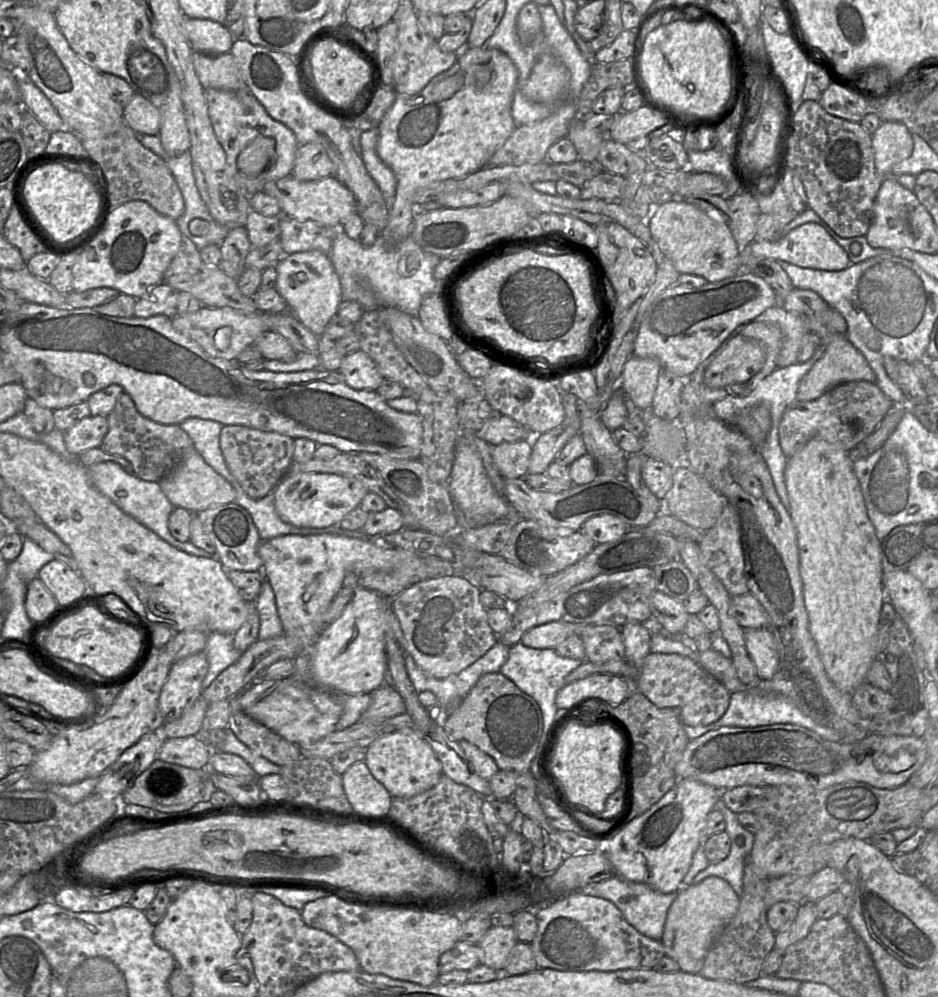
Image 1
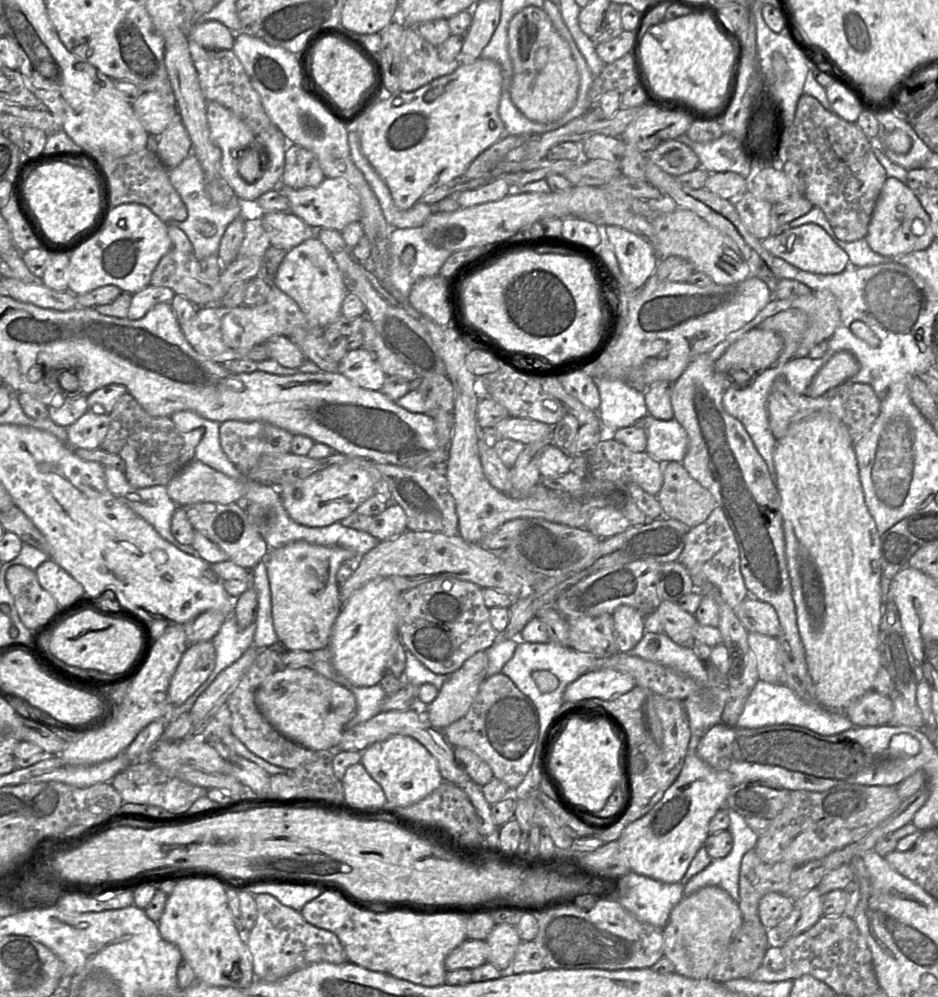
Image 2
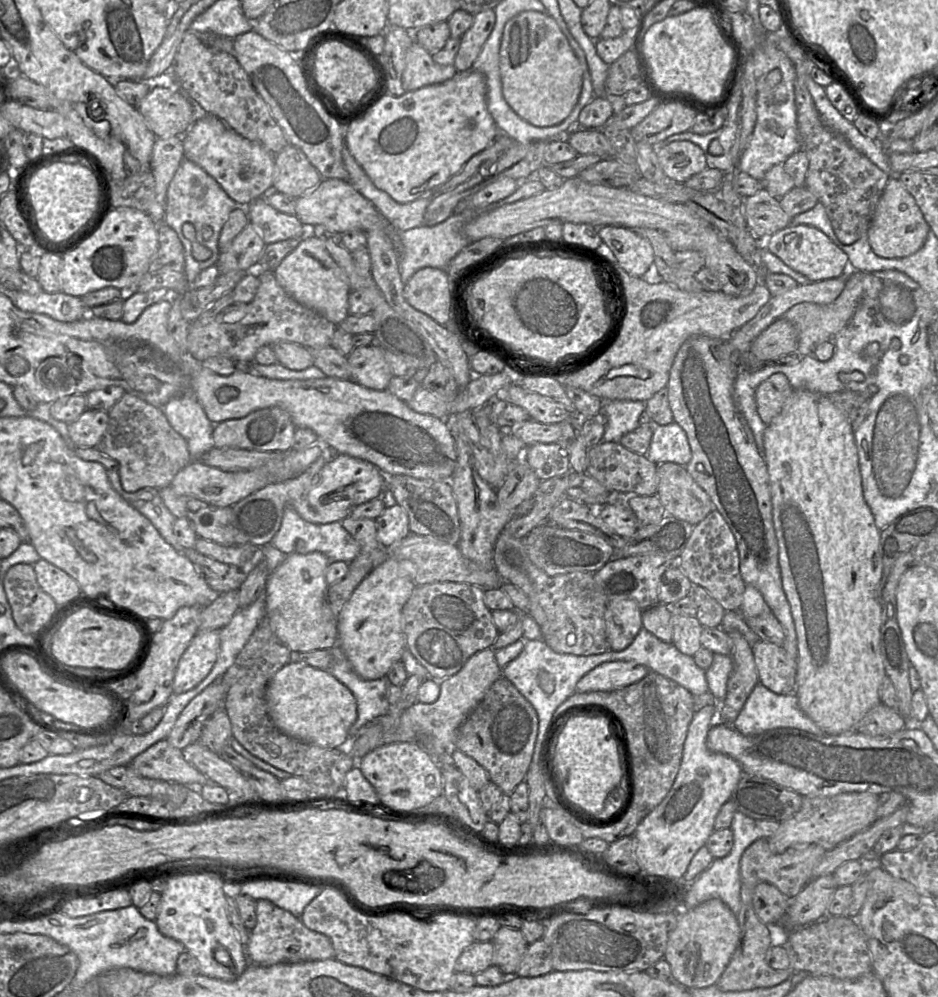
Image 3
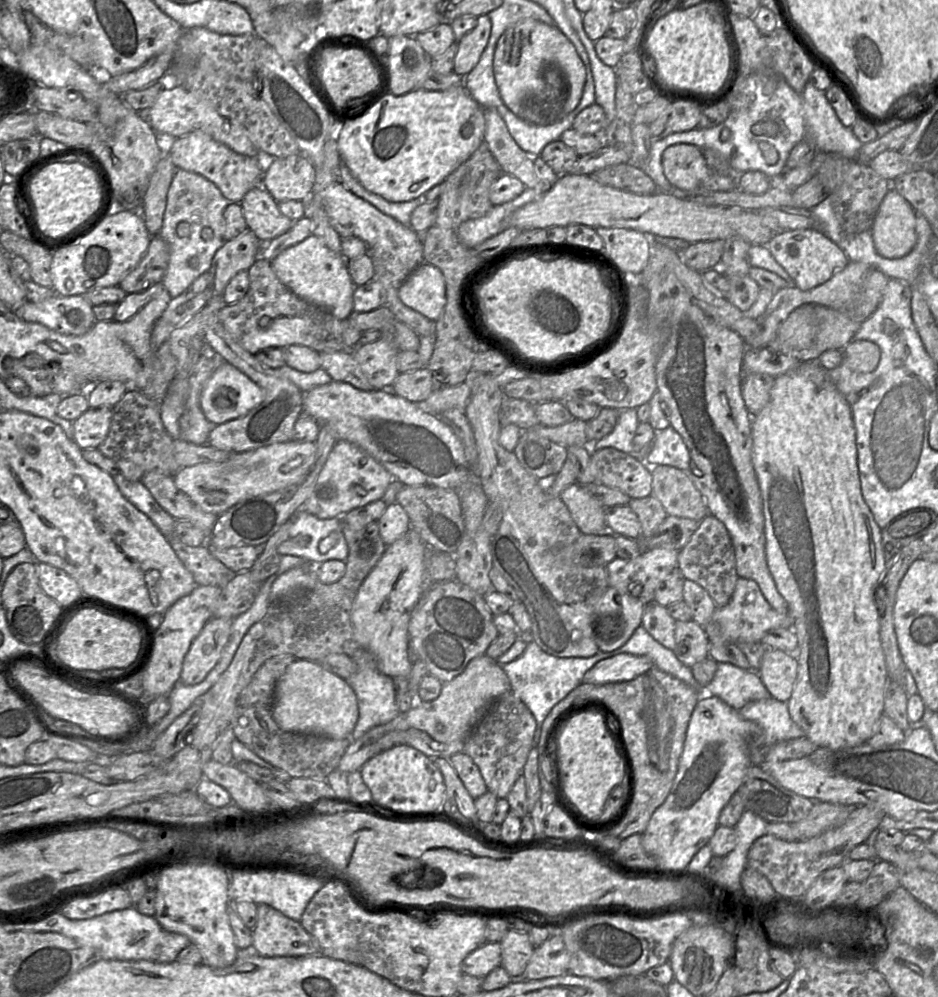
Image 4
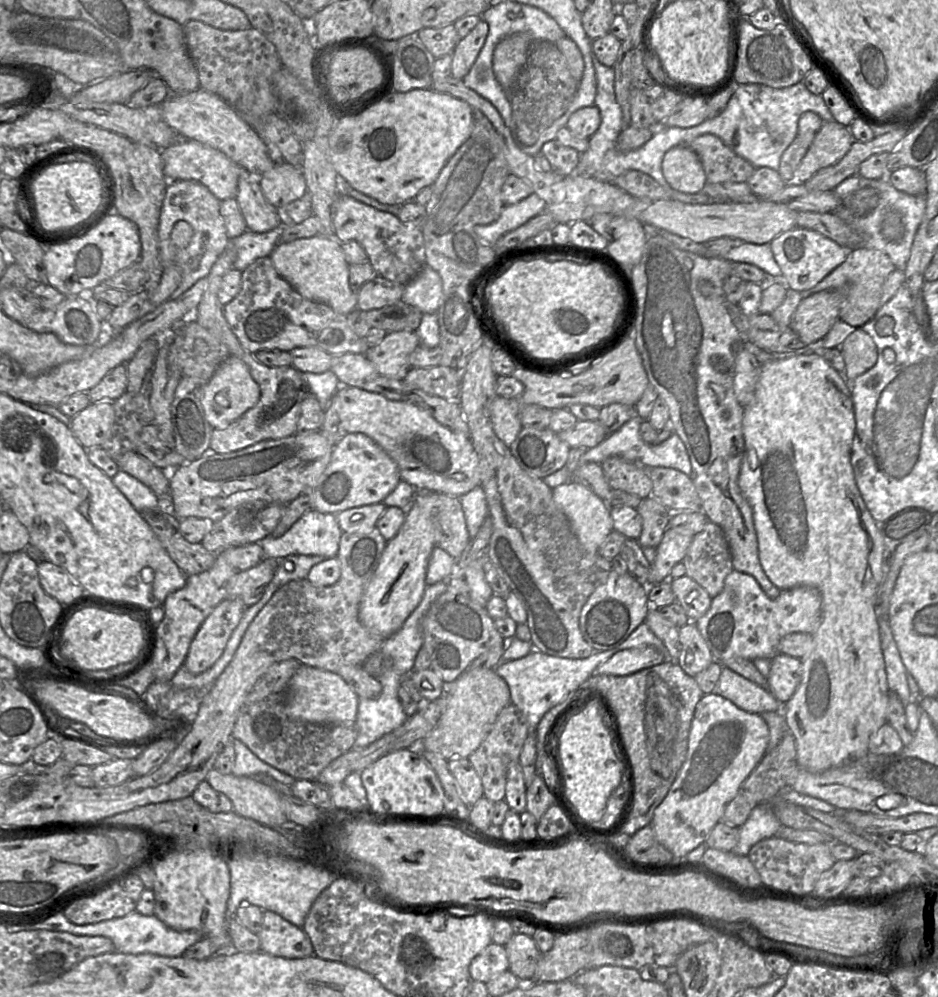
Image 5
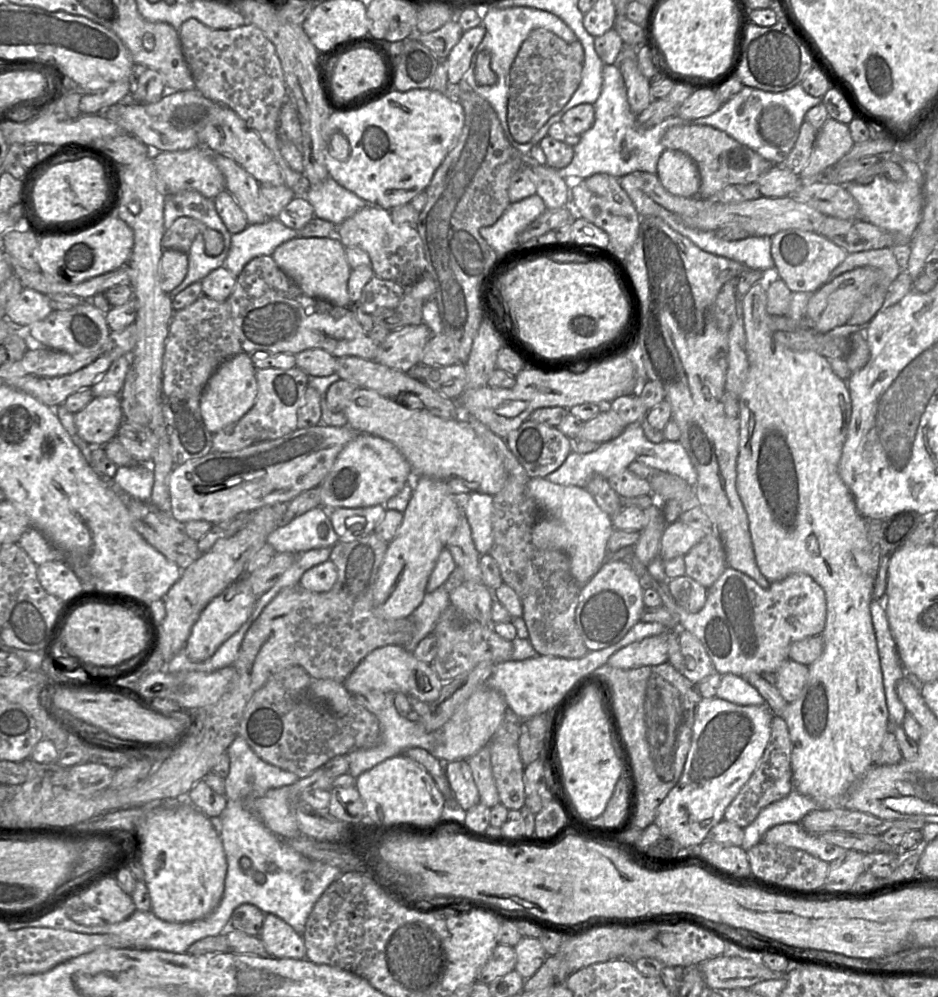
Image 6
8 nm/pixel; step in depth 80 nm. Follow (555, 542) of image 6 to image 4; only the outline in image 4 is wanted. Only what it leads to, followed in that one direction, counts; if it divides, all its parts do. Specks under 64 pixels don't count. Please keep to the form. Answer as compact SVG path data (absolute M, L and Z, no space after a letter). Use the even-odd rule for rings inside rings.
M576 482L568 486L559 498L568 507L582 534L598 535L608 532L605 507L583 485Z

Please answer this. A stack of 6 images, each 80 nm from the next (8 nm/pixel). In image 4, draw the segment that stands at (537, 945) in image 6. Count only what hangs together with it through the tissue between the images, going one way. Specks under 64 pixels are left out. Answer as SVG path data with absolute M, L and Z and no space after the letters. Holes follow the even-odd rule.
M509 930L501 940L500 946L502 954L501 967L512 978L522 976L535 948L530 941L529 934Z

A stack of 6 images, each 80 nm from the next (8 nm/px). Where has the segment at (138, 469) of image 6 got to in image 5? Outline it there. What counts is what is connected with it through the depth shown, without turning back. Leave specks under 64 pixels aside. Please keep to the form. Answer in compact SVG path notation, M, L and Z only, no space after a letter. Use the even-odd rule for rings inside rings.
M119 470L112 481L139 513L143 510L159 509L156 494L135 477Z

